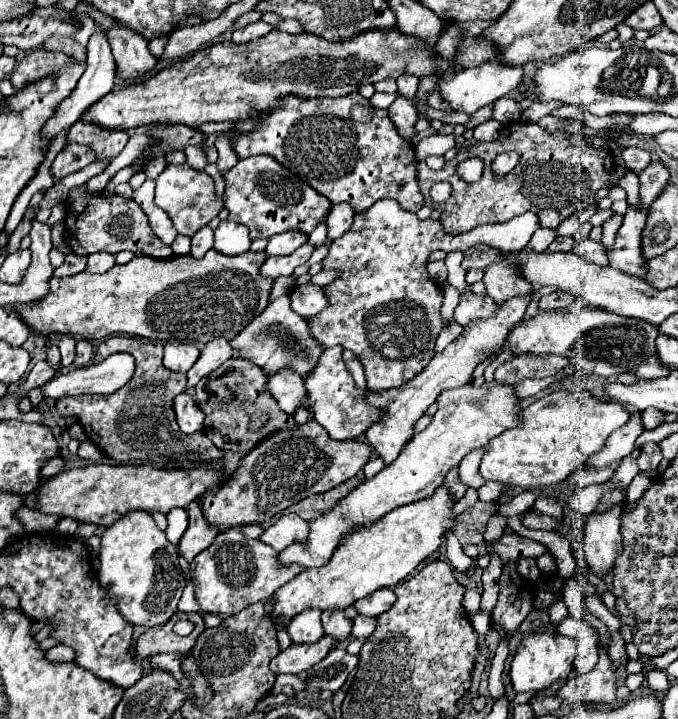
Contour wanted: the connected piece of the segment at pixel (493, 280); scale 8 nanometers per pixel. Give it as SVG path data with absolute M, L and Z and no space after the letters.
M503 258L503 260L487 266L483 282L487 286L487 294L497 304L511 298L511 296L527 294L533 288L531 282L527 282L527 278L523 278L519 264L511 258Z

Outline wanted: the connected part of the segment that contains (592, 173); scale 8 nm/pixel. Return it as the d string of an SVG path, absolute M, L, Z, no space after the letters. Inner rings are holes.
M511 122L503 128L503 134L493 142L479 142L467 152L459 152L453 160L445 164L445 170L433 172L427 168L425 162L419 162L419 186L425 196L425 204L443 210L441 224L449 234L463 234L477 224L487 222L507 222L523 212L535 212L539 218L541 228L557 228L567 216L579 212L583 208L597 204L597 192L609 186L609 176L615 168L613 154L595 148L591 144L575 146L569 142L565 130L555 130L553 134L537 124L525 122ZM515 150L519 154L519 164L515 166L515 176L505 176L503 180L495 180L491 172L491 160L505 152ZM467 158L483 160L483 176L479 182L465 182L457 174L457 164ZM435 182L449 182L453 192L451 198L443 204L431 200L429 190Z

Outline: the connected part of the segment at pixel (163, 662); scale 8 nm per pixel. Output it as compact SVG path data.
M159 654L159 656L153 656L149 658L147 662L153 666L153 668L161 668L161 670L167 670L171 672L185 688L185 676L181 672L181 660L183 660L183 654Z

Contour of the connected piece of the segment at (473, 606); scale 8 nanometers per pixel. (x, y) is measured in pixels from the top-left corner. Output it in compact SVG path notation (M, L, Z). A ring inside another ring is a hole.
M465 590L463 604L465 604L465 610L467 610L467 614L469 614L469 616L473 616L473 614L479 610L479 600L481 600L481 594L471 592L471 590Z

